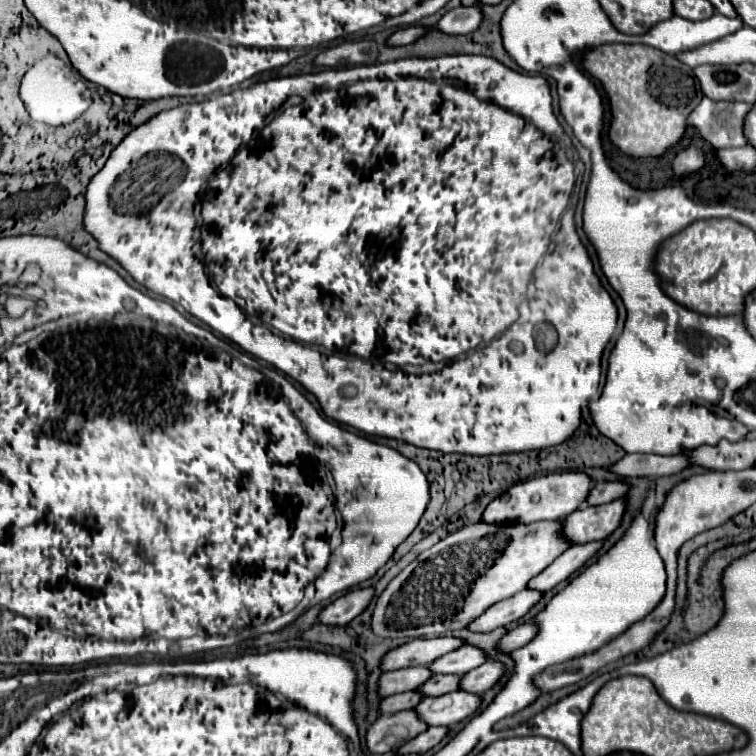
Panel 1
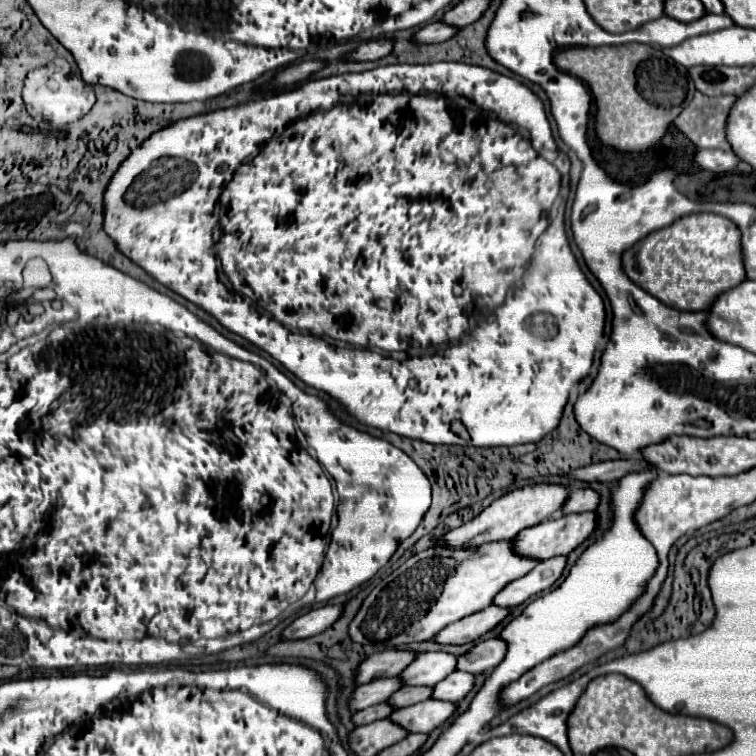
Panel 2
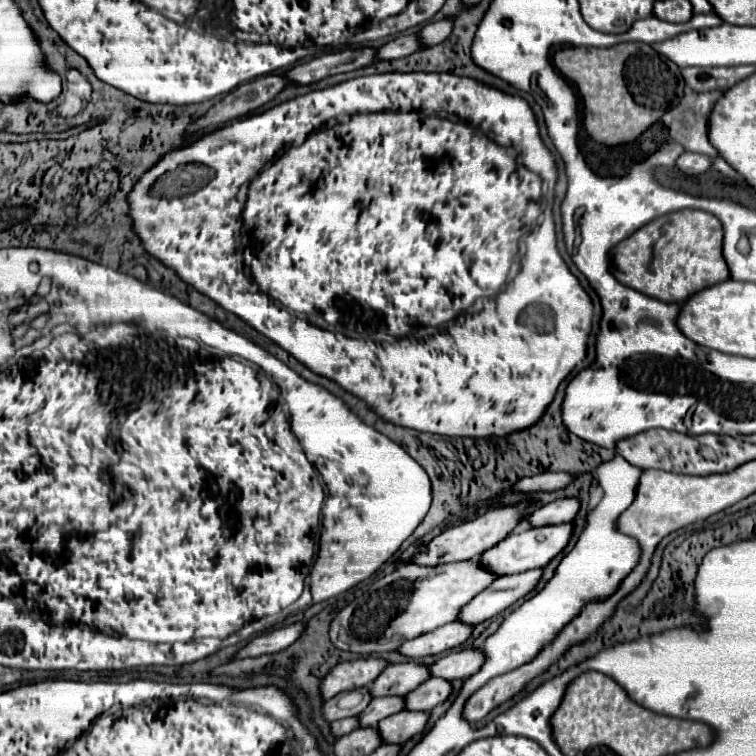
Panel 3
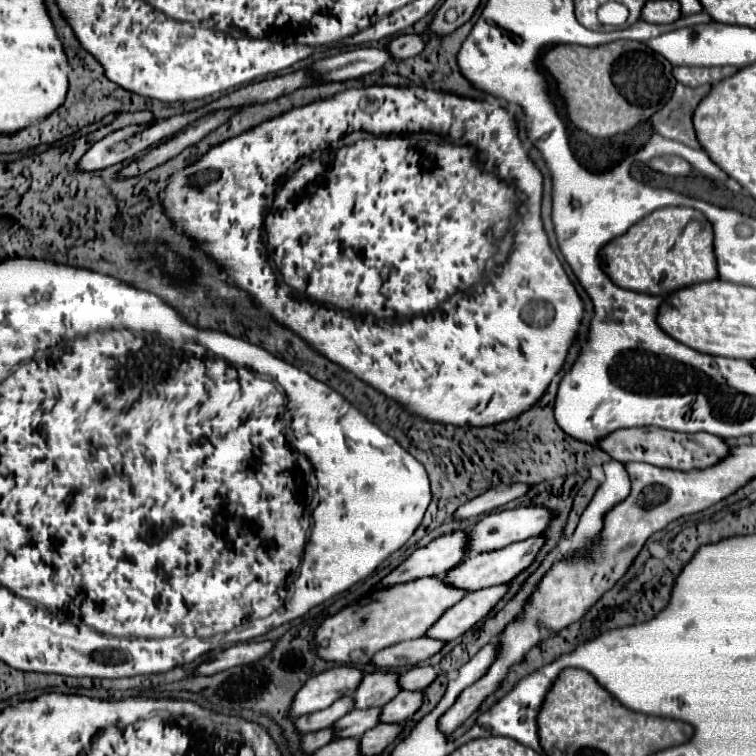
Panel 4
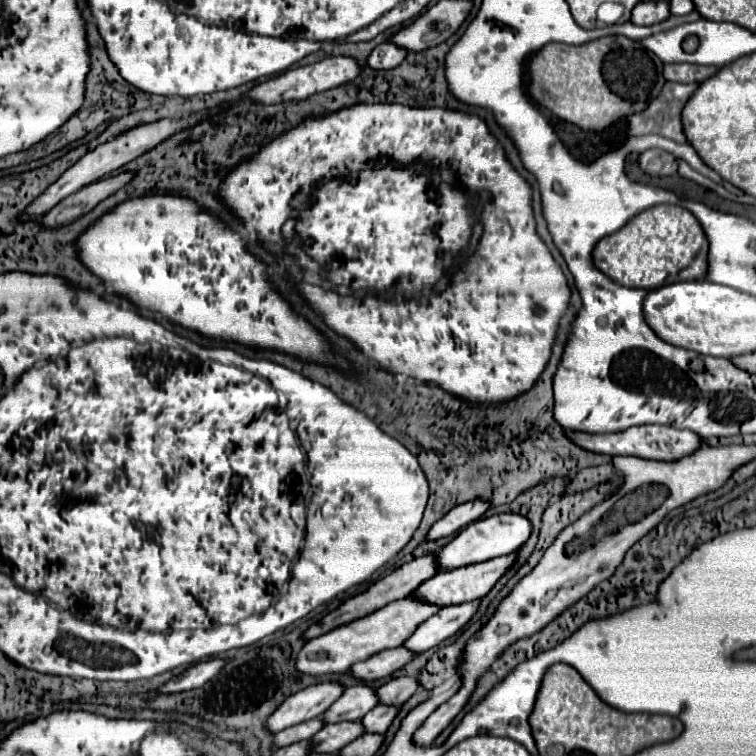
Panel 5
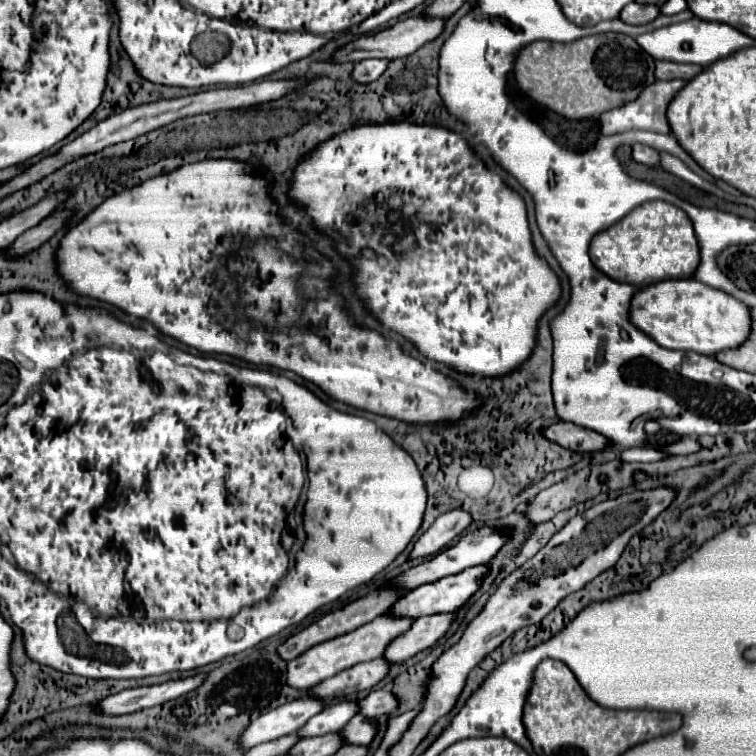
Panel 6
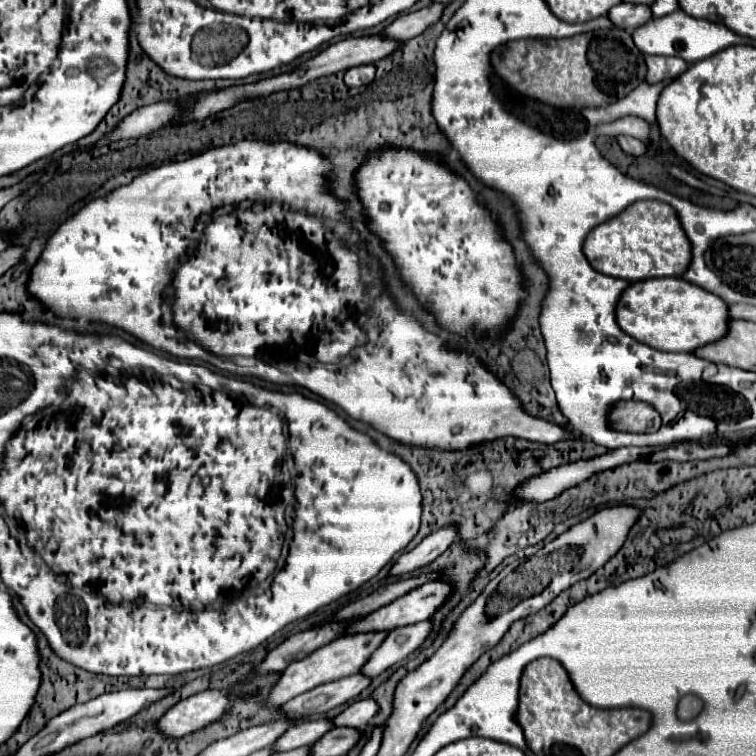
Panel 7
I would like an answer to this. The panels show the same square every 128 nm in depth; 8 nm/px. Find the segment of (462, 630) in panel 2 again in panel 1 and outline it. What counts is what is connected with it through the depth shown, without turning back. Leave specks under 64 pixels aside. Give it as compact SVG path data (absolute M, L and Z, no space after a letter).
M528 588L524 592L518 592L516 596L510 596L508 600L496 602L482 616L478 616L468 628L474 630L474 632L490 632L494 628L516 622L518 618L528 614L530 608L534 608L542 600L542 596L544 596L544 592L532 590L532 588Z

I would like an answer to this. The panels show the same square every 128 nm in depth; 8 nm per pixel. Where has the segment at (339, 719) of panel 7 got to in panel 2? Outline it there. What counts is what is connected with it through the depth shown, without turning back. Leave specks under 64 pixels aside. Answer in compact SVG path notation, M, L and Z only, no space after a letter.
M498 638L484 640L478 646L474 646L468 654L458 656L458 670L466 670L466 672L474 672L474 674L494 670L506 656L506 648L508 648L508 644L504 644Z

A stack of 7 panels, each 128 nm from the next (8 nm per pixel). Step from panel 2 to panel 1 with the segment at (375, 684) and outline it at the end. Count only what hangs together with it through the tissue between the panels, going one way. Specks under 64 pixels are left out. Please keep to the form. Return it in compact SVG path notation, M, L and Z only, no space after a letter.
M412 666L412 668L404 668L404 670L392 670L392 672L384 672L380 678L380 696L392 696L392 694L400 694L406 690L416 690L420 688L420 684L424 684L426 680L430 680L434 674L428 666Z

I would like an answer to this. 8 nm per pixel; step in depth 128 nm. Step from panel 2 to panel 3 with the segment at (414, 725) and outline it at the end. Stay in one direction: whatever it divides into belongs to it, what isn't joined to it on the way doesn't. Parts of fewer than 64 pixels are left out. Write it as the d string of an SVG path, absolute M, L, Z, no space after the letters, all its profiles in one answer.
M402 710L400 714L392 714L384 720L380 720L380 724L378 724L380 736L384 738L386 744L406 742L426 728L428 718L430 718L428 712L406 712L406 710Z

